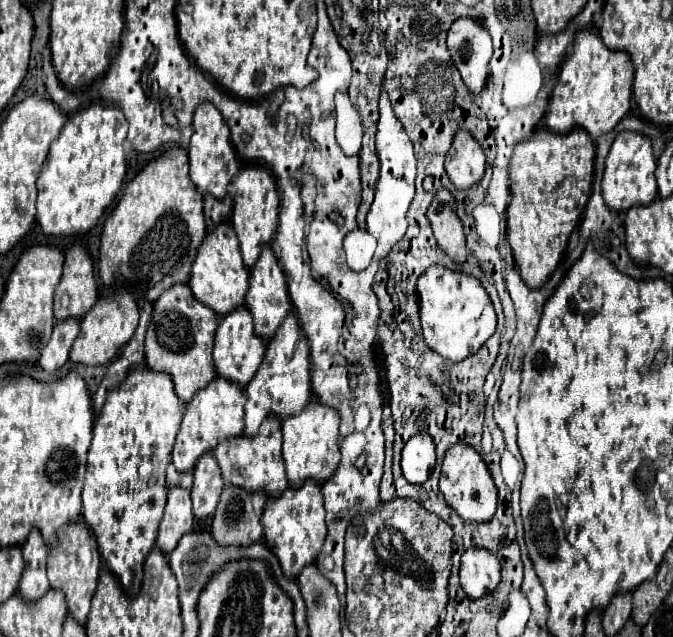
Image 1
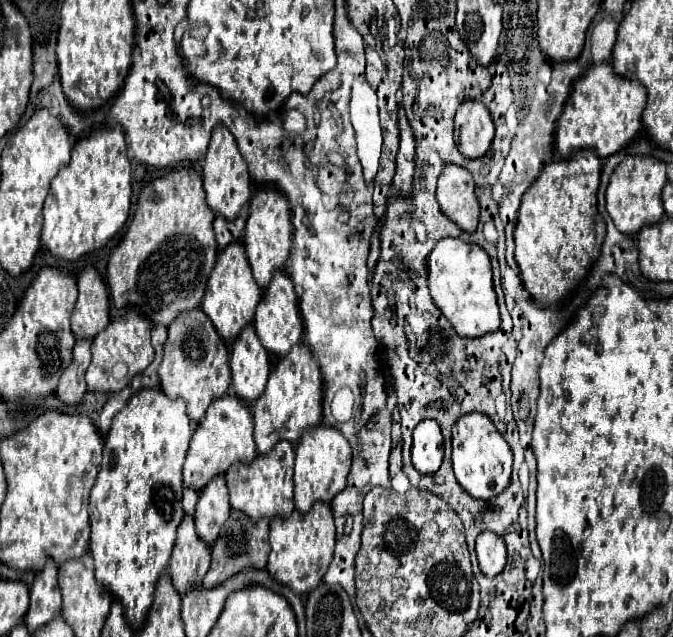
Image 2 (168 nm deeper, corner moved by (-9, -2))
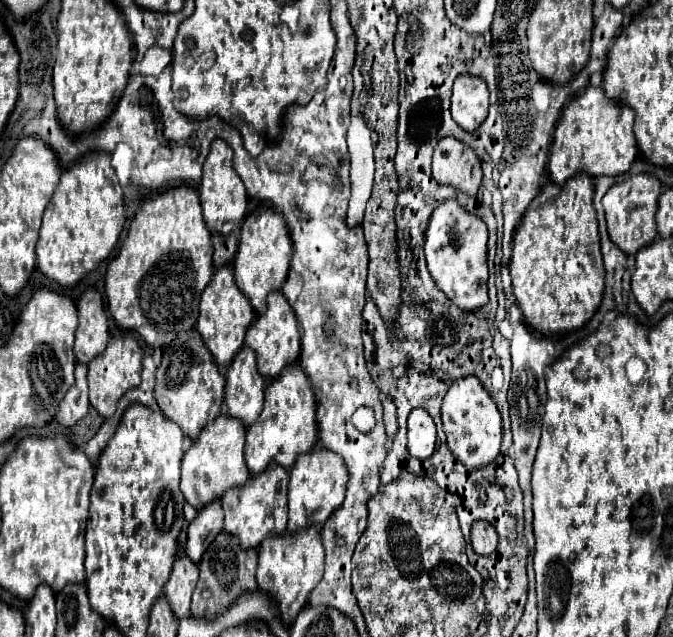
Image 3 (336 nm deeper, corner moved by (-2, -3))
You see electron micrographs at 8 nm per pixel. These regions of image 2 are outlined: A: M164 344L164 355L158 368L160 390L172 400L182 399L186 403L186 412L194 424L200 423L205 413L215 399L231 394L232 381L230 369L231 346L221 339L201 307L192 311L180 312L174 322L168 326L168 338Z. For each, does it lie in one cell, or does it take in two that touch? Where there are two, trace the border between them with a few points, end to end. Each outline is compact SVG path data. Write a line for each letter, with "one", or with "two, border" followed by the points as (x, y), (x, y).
A: one

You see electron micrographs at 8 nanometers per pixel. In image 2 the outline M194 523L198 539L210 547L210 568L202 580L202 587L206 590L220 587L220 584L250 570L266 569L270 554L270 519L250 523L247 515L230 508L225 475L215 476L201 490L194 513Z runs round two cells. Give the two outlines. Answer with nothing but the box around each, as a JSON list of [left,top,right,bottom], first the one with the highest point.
[[194,475,232,546],[202,510,270,590]]

